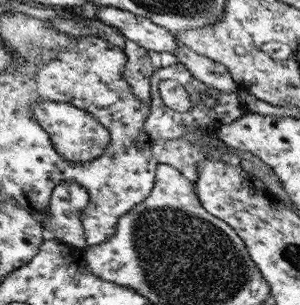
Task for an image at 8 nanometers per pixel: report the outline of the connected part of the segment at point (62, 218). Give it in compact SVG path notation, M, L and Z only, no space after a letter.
M63 181L55 186L46 214L46 236L85 250L88 246L80 216L88 201L87 189L78 182Z

